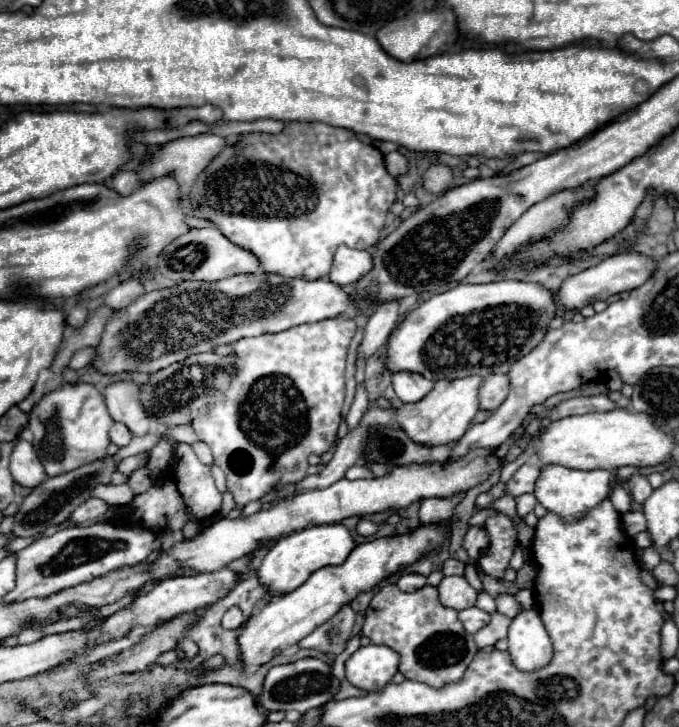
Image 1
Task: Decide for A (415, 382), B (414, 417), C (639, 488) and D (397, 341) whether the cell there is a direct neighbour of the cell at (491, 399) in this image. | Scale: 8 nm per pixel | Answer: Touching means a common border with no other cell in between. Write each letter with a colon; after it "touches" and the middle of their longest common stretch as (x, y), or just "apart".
A: apart
B: touches (478, 394)
C: apart
D: touches (496, 373)

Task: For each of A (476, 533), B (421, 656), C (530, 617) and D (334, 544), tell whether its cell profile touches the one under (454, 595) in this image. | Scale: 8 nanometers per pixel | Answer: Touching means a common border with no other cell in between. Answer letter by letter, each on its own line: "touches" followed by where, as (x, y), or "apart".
A: apart
B: touches (442, 603)
C: apart
D: apart

